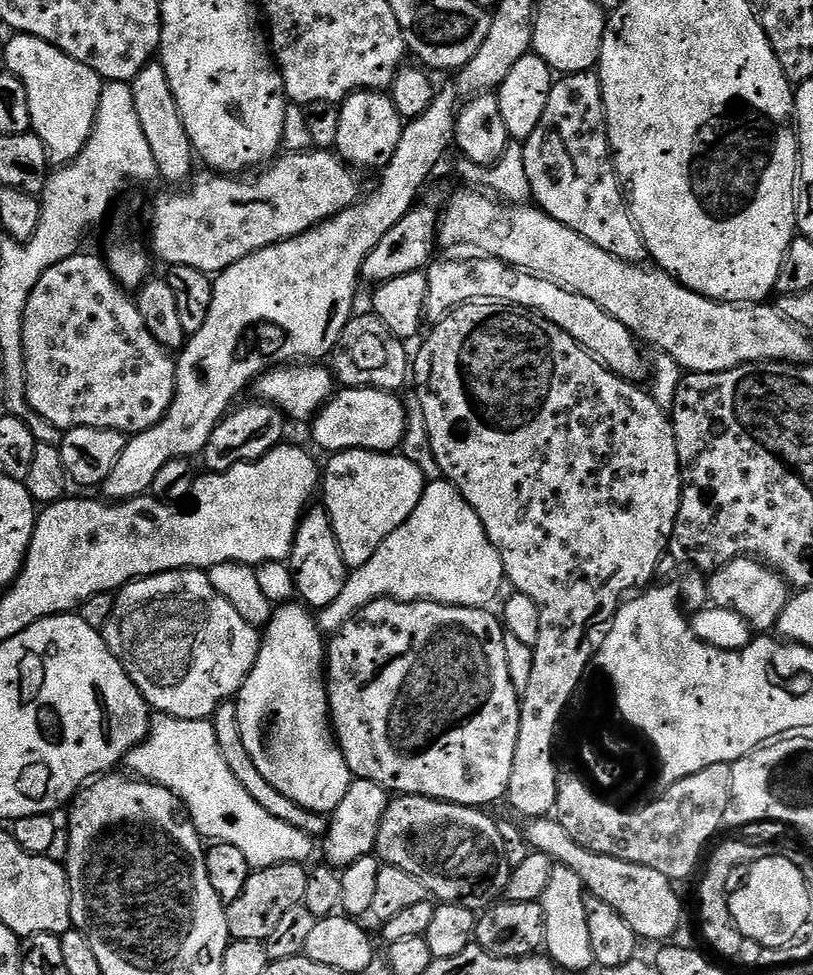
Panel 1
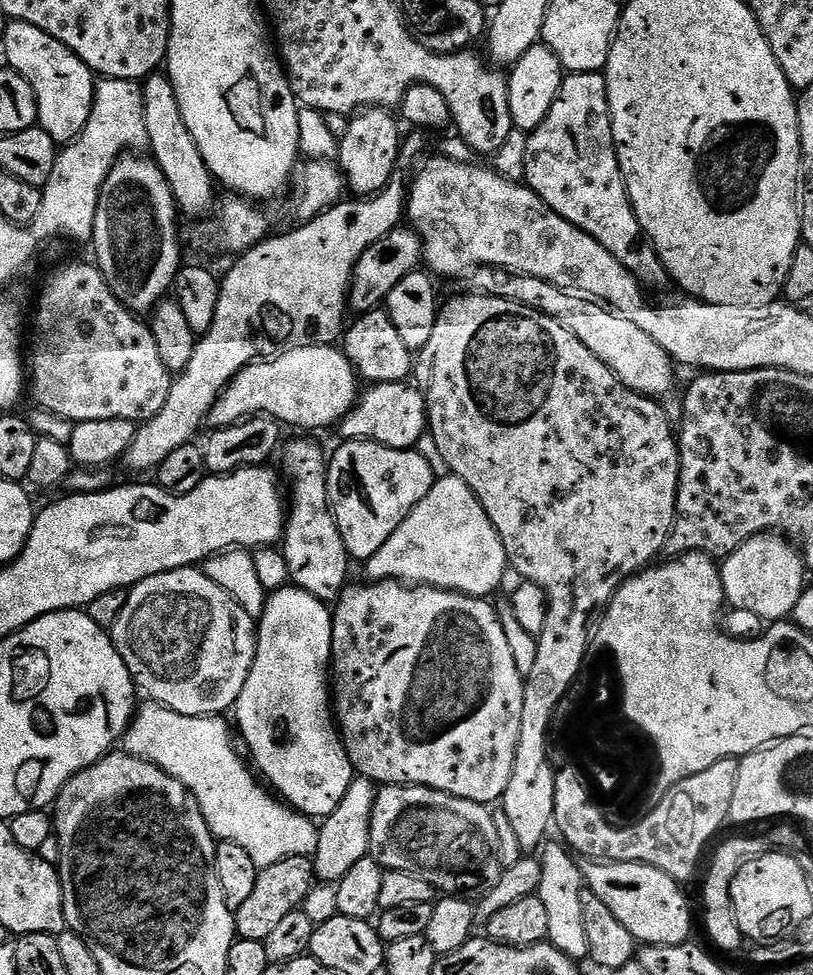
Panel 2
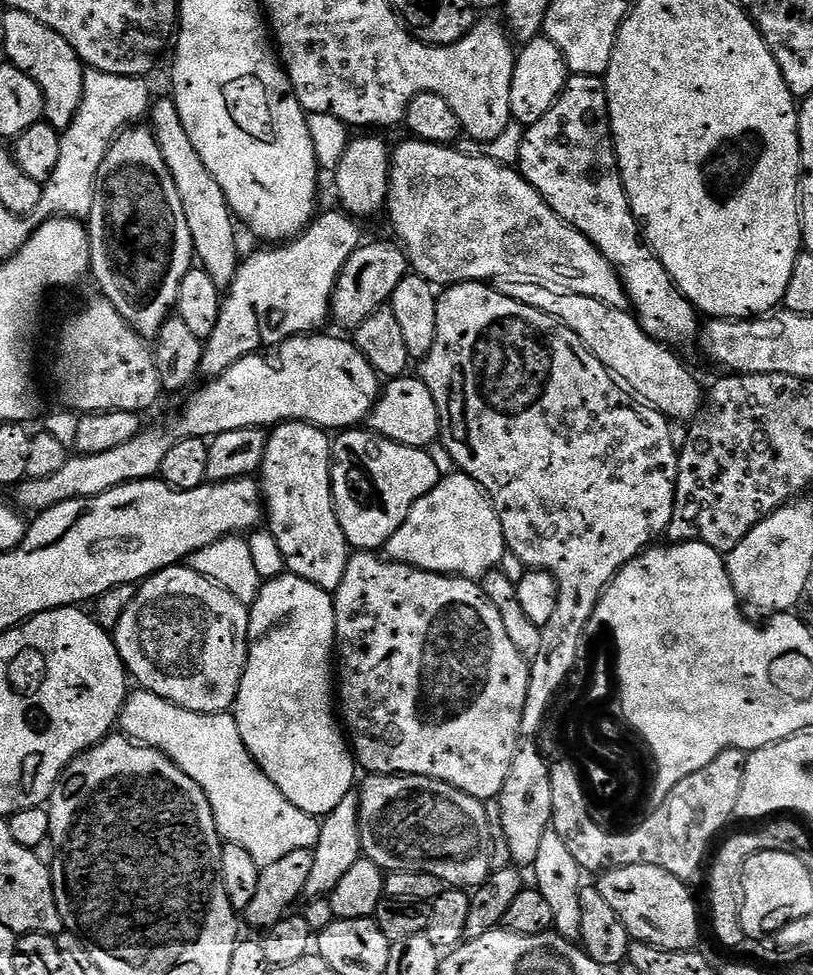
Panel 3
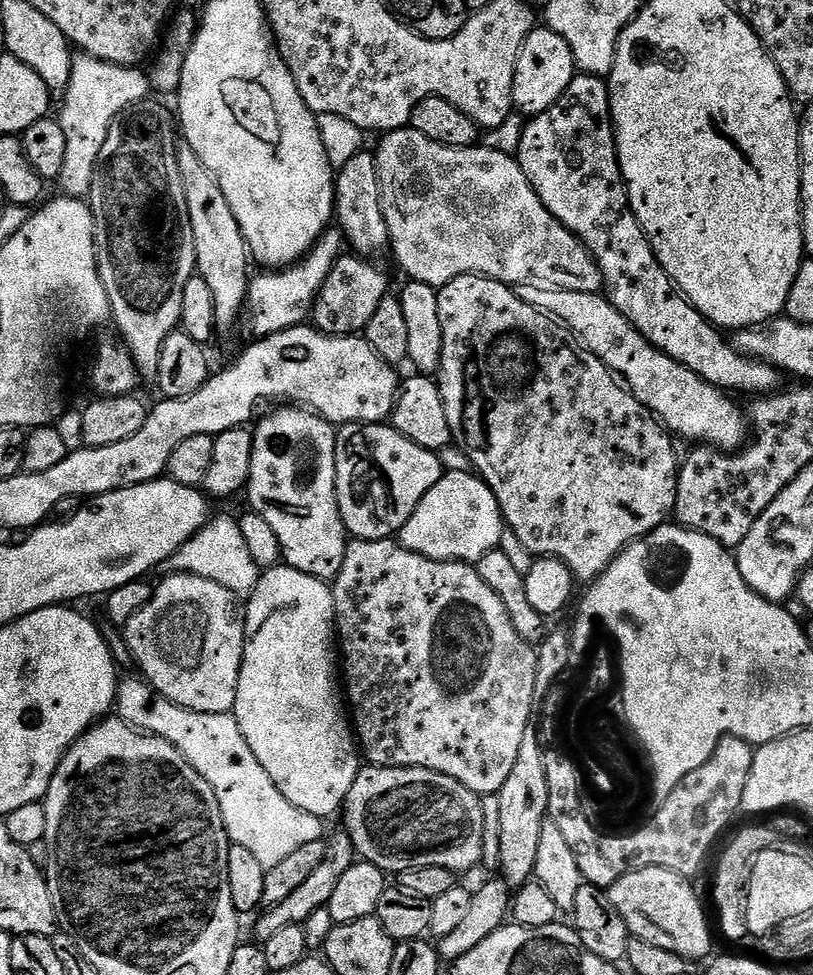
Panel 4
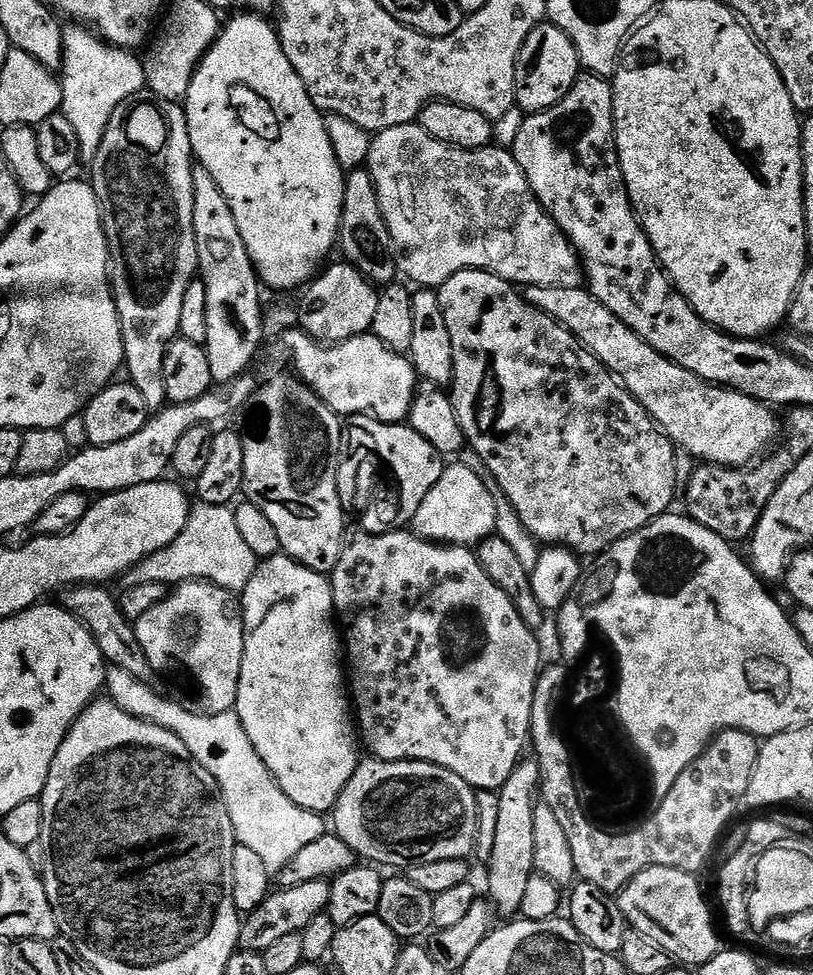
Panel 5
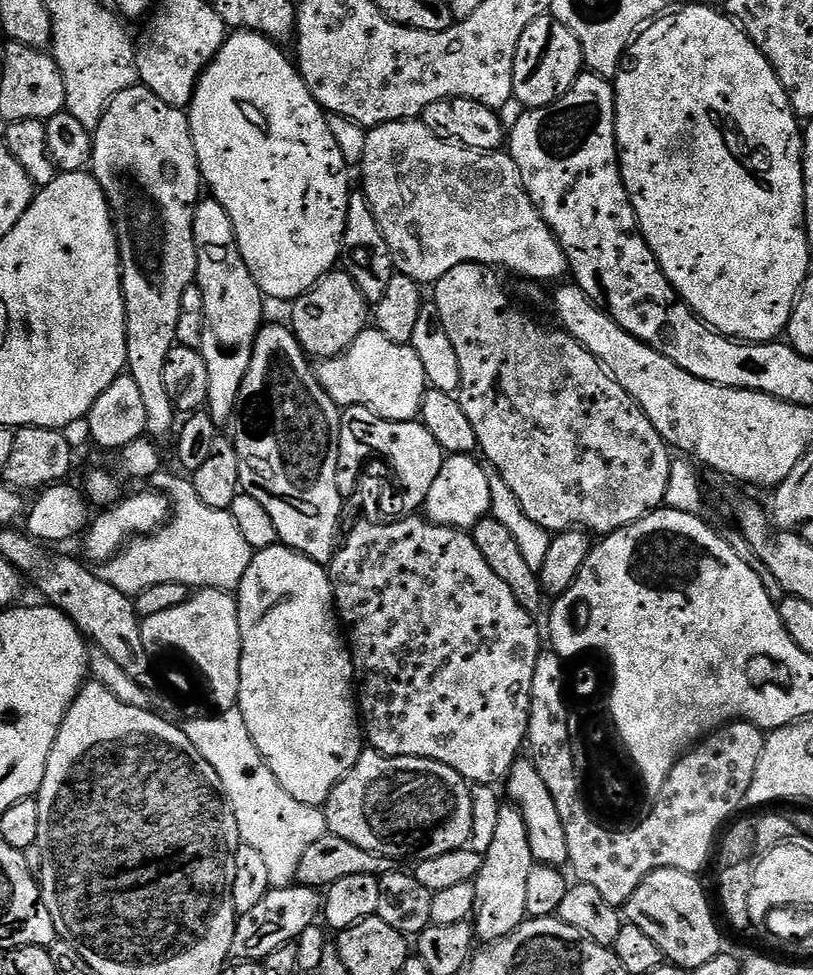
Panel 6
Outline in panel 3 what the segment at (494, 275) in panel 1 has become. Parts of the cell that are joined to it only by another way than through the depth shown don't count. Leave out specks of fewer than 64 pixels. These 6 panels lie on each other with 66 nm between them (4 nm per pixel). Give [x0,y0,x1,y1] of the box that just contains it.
[499,282,702,421]

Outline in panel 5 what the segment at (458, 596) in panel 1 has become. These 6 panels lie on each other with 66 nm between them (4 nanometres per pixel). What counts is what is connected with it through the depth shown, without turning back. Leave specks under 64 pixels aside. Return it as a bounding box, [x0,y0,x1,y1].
[410,462,496,546]

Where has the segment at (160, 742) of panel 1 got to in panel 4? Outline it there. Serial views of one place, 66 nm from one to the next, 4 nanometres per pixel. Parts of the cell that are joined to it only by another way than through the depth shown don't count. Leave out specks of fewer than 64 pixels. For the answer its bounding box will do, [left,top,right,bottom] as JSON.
[115,679,325,870]

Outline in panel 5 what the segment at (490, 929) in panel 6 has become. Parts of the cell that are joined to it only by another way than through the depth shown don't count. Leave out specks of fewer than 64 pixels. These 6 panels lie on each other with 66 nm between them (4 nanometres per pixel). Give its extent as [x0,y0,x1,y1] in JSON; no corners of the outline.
[486,759,540,918]

